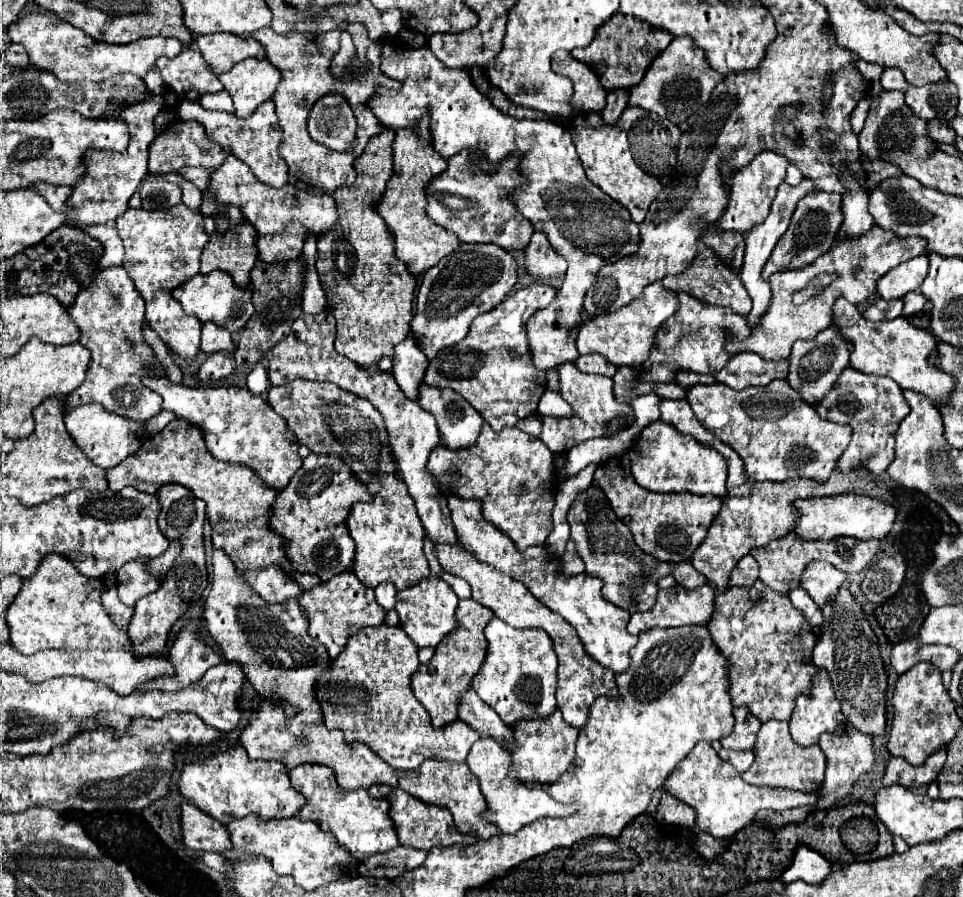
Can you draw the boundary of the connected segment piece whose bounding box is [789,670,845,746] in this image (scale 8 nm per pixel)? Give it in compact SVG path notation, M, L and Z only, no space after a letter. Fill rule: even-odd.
M825 670L813 678L811 696L799 696L791 716L791 736L799 746L813 746L823 732L833 732L845 718L831 690L831 680Z

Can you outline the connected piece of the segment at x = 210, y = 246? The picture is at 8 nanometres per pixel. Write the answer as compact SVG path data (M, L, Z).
M203 194L201 198L201 206L199 210L203 210L205 216L227 216L231 220L231 228L239 228L239 230L227 230L227 232L213 232L211 240L207 242L207 246L201 252L201 272L209 274L211 270L223 270L227 274L231 274L233 282L239 286L249 286L249 272L257 262L257 248L255 248L255 240L257 240L257 232L255 228L243 220L243 210L239 206L221 206L217 202L217 198L213 194Z

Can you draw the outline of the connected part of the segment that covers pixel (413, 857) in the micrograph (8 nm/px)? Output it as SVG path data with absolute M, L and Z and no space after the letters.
M399 846L387 854L375 854L367 858L367 862L361 862L359 874L361 876L371 876L371 878L395 878L407 870L413 870L427 858L425 850L415 850L415 848L405 848Z

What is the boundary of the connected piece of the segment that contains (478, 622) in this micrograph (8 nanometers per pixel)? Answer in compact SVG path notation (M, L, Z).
M461 600L457 606L457 618L459 618L459 630L455 634L449 634L439 650L435 650L435 658L419 668L419 674L413 678L413 692L415 698L427 708L431 722L435 728L445 728L447 724L457 720L457 706L461 702L461 696L471 688L473 676L479 672L485 654L487 654L487 640L485 640L485 626L495 614L481 606L475 600Z

